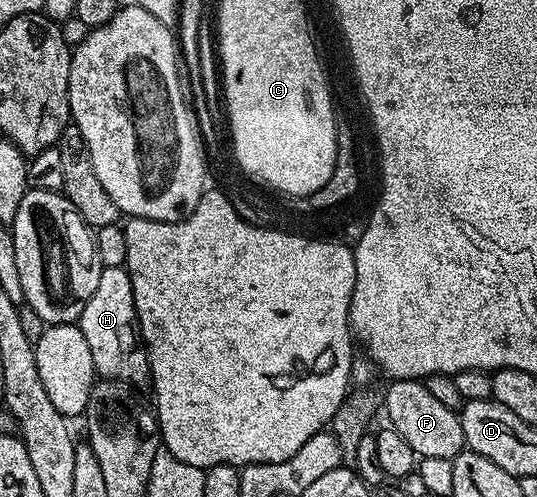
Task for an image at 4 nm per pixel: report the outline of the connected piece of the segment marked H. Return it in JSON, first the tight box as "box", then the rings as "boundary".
{"box":[76,267,151,390],"boundary":[[[125,267],[103,268],[96,294],[88,298],[76,323],[92,349],[94,371],[101,379],[125,380],[138,390],[151,387],[150,359],[142,342],[142,331],[138,328],[132,282]]]}

